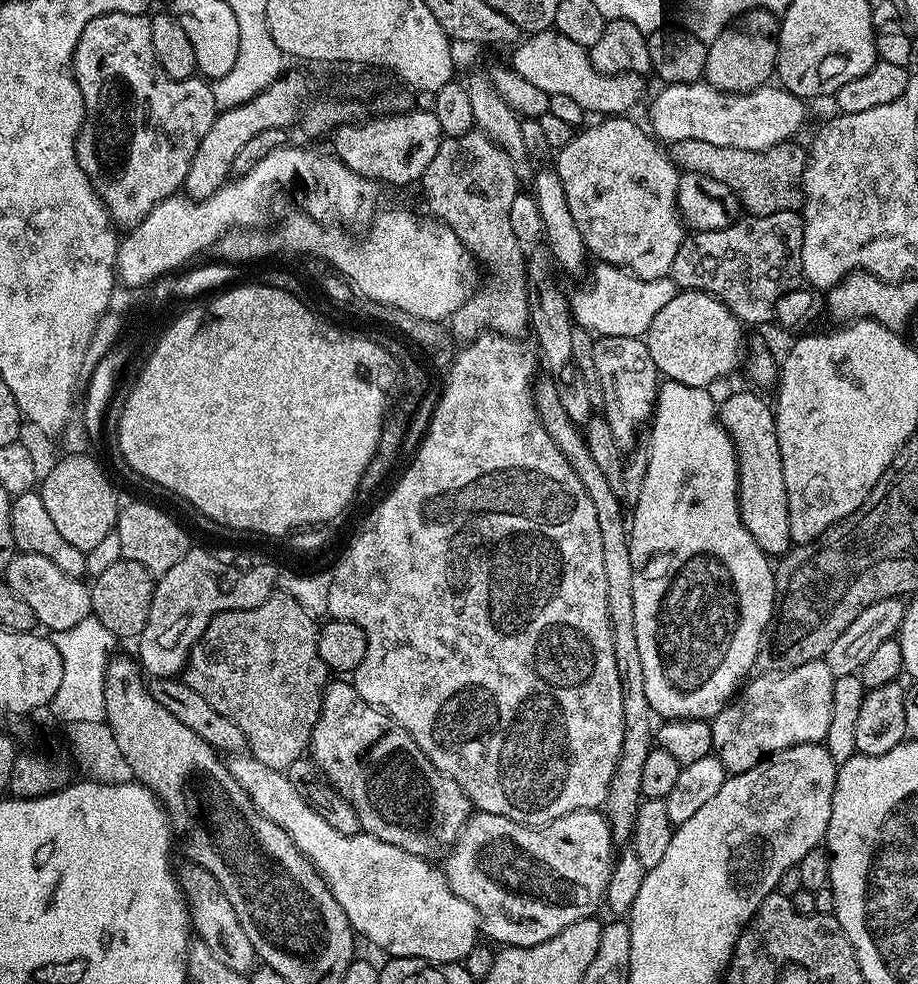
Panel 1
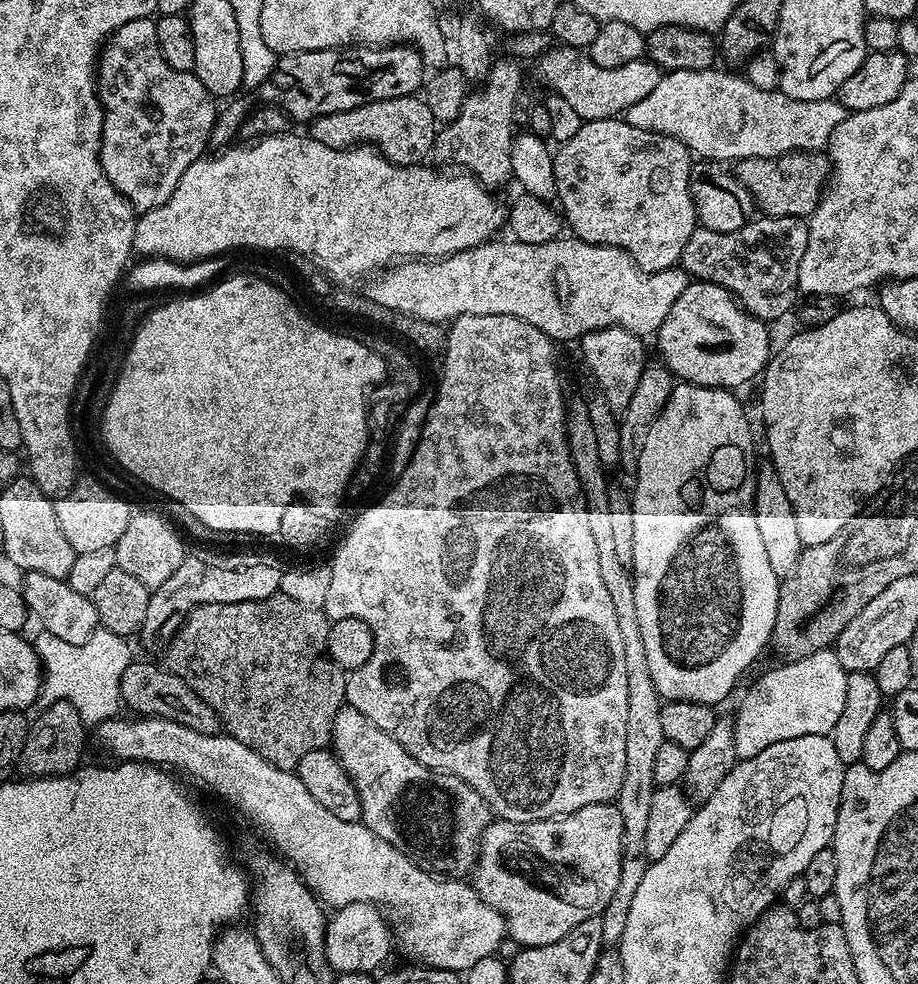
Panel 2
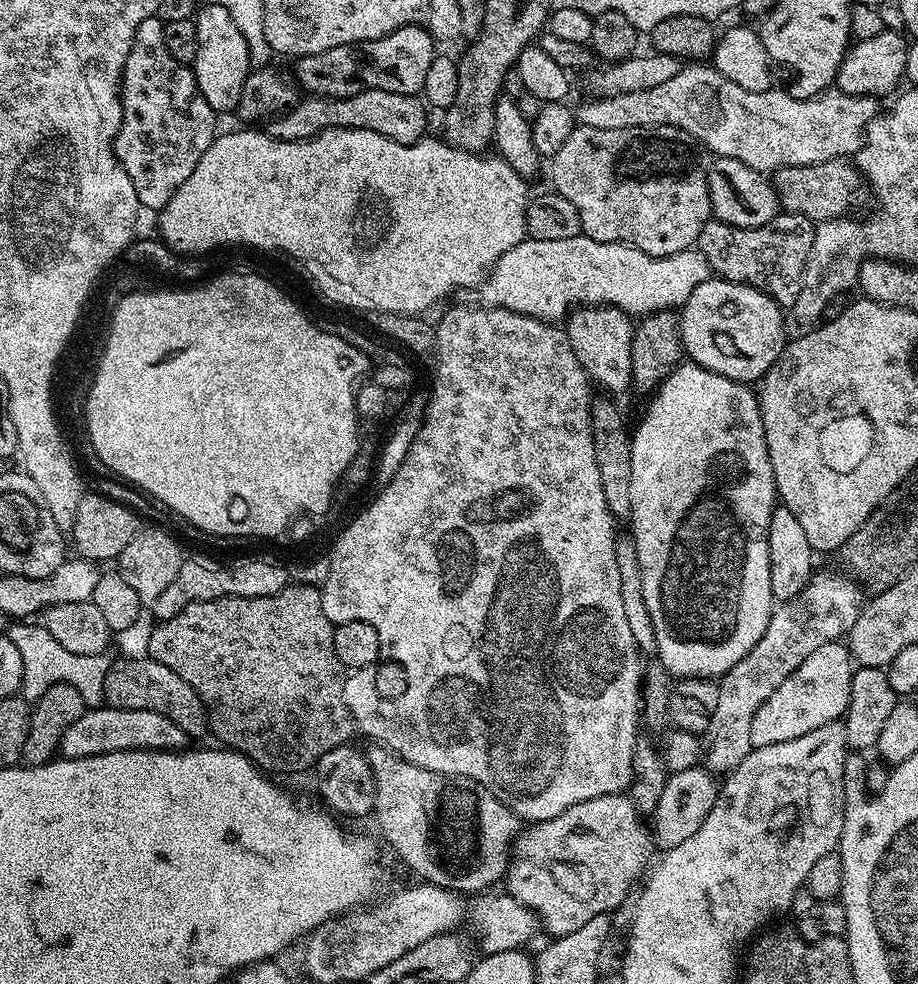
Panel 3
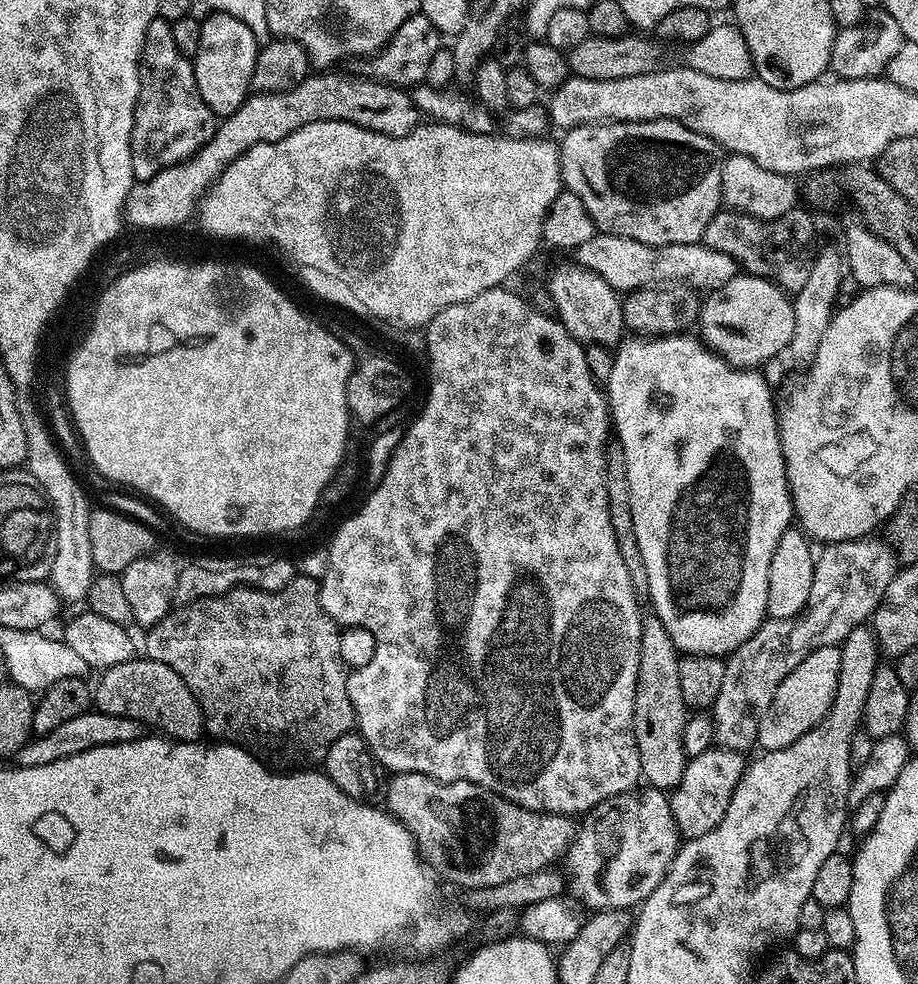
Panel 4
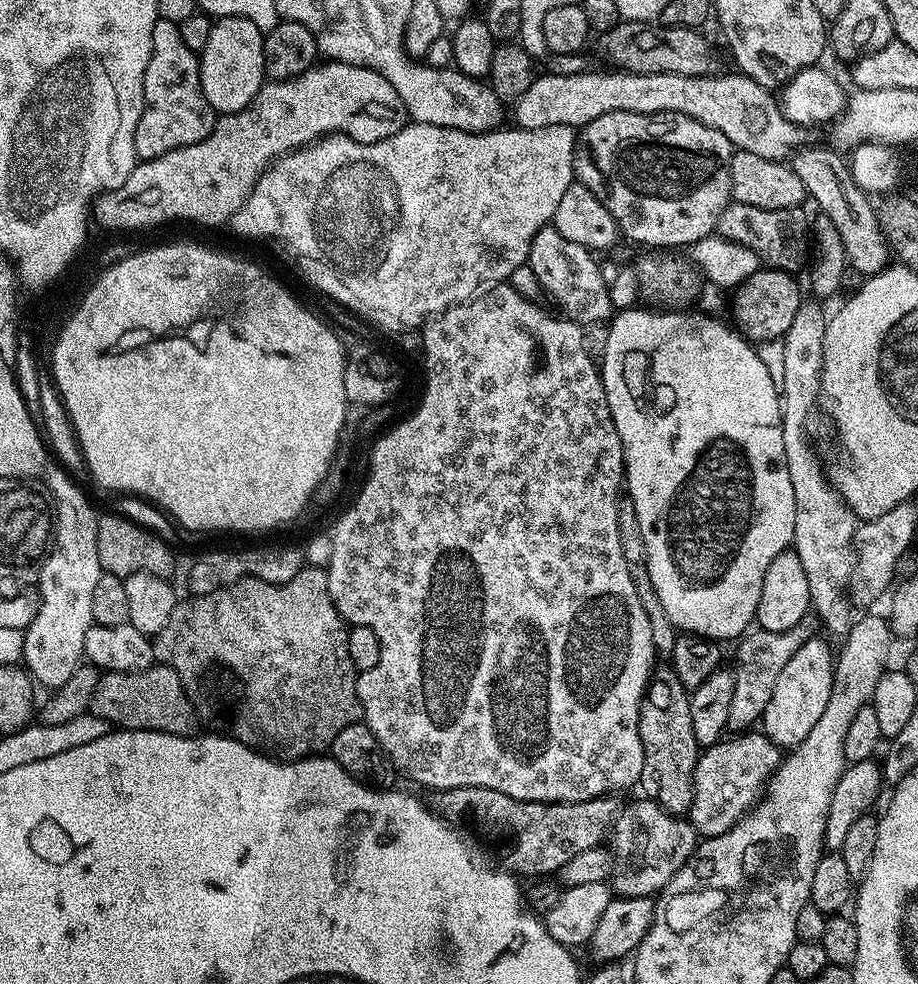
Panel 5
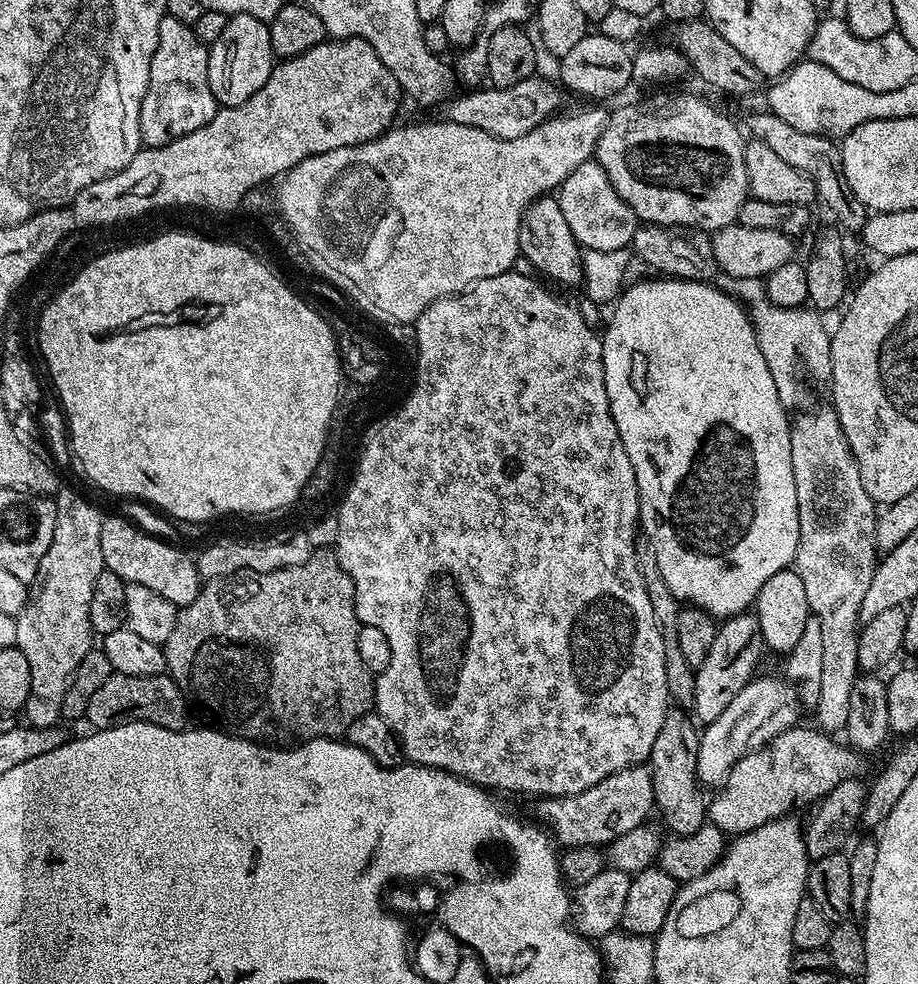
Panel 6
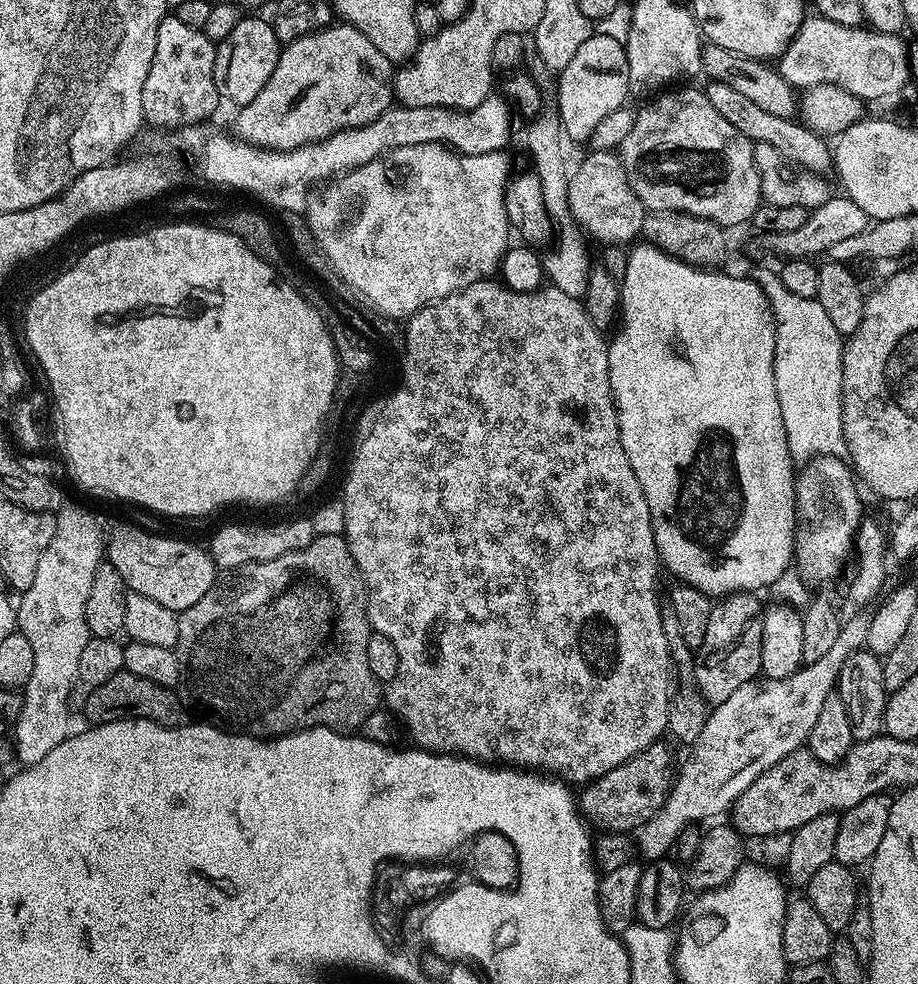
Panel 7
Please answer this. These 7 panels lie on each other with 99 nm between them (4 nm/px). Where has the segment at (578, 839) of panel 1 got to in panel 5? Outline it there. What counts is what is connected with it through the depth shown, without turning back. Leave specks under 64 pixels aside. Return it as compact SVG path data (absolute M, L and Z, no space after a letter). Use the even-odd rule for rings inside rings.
M639 798L633 804L619 809L614 825L615 851L628 856L628 865L620 877L615 877L614 888L622 896L652 896L665 888L682 870L682 866L695 854L698 833L691 820L671 816L662 806L647 798Z

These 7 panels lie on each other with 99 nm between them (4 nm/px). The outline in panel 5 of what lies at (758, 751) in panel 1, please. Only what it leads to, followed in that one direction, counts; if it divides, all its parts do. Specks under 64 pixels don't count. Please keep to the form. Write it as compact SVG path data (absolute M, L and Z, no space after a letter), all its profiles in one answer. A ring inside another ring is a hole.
M814 634L806 642L802 642L802 646L794 650L794 658L790 658L782 674L778 674L778 682L774 682L774 694L770 694L770 702L762 717L764 735L769 736L784 750L791 750L801 744L826 711L835 673L834 648L832 650L820 634Z

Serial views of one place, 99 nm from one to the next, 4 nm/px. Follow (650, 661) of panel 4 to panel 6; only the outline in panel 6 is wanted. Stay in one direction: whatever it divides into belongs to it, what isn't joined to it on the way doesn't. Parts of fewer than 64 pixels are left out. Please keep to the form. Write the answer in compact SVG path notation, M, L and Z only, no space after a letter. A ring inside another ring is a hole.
M669 707L662 718L662 730L658 730L658 738L654 738L650 767L656 799L654 808L658 816L660 812L663 827L668 827L672 836L689 836L706 823L706 796L700 793L702 785L696 778L699 745L700 732L693 717L683 707Z

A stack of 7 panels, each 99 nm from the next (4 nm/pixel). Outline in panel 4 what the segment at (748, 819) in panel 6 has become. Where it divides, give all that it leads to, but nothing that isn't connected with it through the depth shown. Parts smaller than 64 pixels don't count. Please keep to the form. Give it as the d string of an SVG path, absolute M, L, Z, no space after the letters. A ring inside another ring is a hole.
M719 746L710 747L706 754L698 754L689 759L682 774L682 782L678 782L678 786L670 792L676 829L684 840L710 834L710 830L714 830L714 826L722 822L722 814L726 814L726 806L730 806L734 786L738 786L745 767L745 753Z

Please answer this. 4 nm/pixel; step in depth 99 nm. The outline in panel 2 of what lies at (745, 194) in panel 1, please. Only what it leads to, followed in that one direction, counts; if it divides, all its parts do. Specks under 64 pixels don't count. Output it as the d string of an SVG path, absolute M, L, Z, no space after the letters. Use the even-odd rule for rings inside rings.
M823 151L787 152L785 156L737 160L734 171L738 182L742 182L763 215L807 218L812 215L824 194L832 174L832 162Z

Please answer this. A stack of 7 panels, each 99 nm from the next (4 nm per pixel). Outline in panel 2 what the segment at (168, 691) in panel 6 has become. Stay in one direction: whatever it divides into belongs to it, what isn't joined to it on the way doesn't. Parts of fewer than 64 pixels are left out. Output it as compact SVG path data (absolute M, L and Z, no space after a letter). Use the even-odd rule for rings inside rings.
M133 662L126 666L120 682L120 699L123 707L133 708L133 713L140 716L157 716L170 718L170 722L182 722L182 726L190 726L190 730L198 730L198 734L217 734L221 731L220 719L182 678L178 678L167 667L156 664L139 664Z

